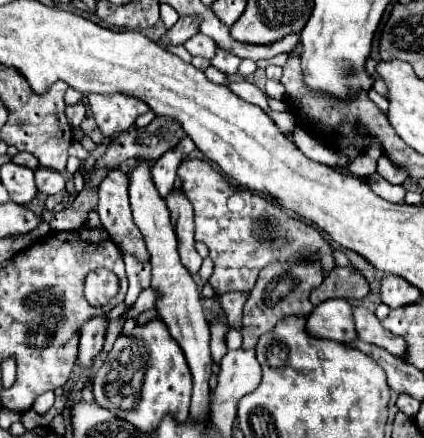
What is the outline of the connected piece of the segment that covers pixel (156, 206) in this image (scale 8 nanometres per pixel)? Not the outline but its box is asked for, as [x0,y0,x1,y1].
[129,160,211,420]

